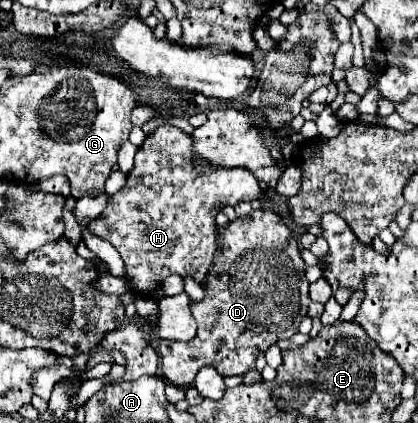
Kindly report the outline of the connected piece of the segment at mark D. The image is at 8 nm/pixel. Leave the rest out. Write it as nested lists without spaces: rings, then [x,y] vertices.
[[[270,209],[252,211],[224,227],[222,245],[216,251],[206,283],[204,301],[190,303],[198,323],[196,337],[186,343],[160,339],[158,345],[164,379],[170,379],[180,389],[188,389],[202,367],[214,367],[222,377],[248,373],[260,353],[298,331],[310,305],[298,243],[284,221]]]

